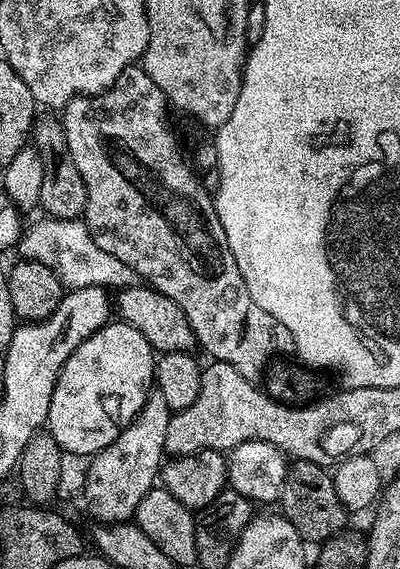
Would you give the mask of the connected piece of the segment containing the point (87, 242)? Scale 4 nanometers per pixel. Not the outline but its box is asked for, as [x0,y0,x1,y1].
[18,217,137,291]

